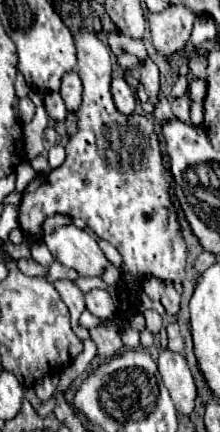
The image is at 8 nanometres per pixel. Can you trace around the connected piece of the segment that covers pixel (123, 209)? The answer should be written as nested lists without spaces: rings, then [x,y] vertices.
[[[78,31],[74,35],[74,45],[76,45],[76,57],[78,57],[78,75],[82,79],[82,85],[84,85],[84,99],[82,99],[82,105],[80,109],[76,111],[76,117],[78,117],[78,133],[74,137],[70,137],[70,143],[66,145],[66,161],[58,167],[58,169],[52,169],[48,175],[36,175],[30,185],[26,187],[26,191],[22,193],[22,201],[20,201],[20,229],[24,231],[24,235],[30,235],[30,237],[36,237],[42,233],[42,221],[54,213],[60,213],[60,215],[68,215],[68,217],[80,217],[86,221],[86,225],[100,237],[100,239],[106,239],[110,245],[114,245],[118,249],[118,253],[122,255],[122,277],[120,277],[120,285],[118,285],[118,299],[120,299],[120,307],[116,311],[116,315],[112,319],[104,319],[100,325],[96,325],[94,329],[90,329],[90,339],[96,343],[96,349],[98,349],[98,357],[100,359],[112,359],[116,355],[122,353],[124,349],[124,343],[122,343],[122,331],[120,331],[120,321],[126,319],[128,315],[136,313],[138,309],[138,301],[140,301],[140,291],[142,291],[142,283],[148,279],[148,277],[156,277],[160,281],[184,281],[186,277],[186,245],[180,237],[180,231],[178,231],[178,225],[170,225],[170,229],[166,229],[166,223],[168,223],[168,209],[172,209],[172,201],[170,201],[170,195],[168,195],[168,181],[164,179],[166,177],[166,167],[164,167],[164,161],[162,161],[162,155],[160,155],[160,145],[158,145],[158,137],[154,133],[154,125],[142,117],[142,115],[120,115],[114,107],[114,101],[112,101],[112,95],[110,95],[110,79],[112,79],[112,51],[102,43],[102,39],[90,31]]]

